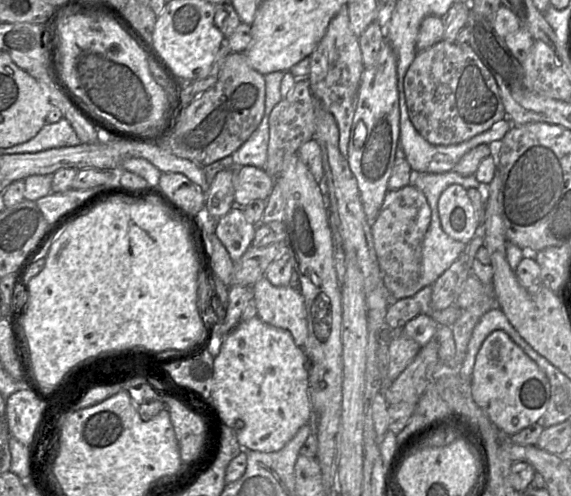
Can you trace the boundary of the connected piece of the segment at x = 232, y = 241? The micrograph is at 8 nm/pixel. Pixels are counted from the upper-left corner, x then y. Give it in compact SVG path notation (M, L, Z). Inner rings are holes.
M233 208L214 224L214 233L228 251L233 262L237 262L251 246L256 225L249 223L243 208Z

